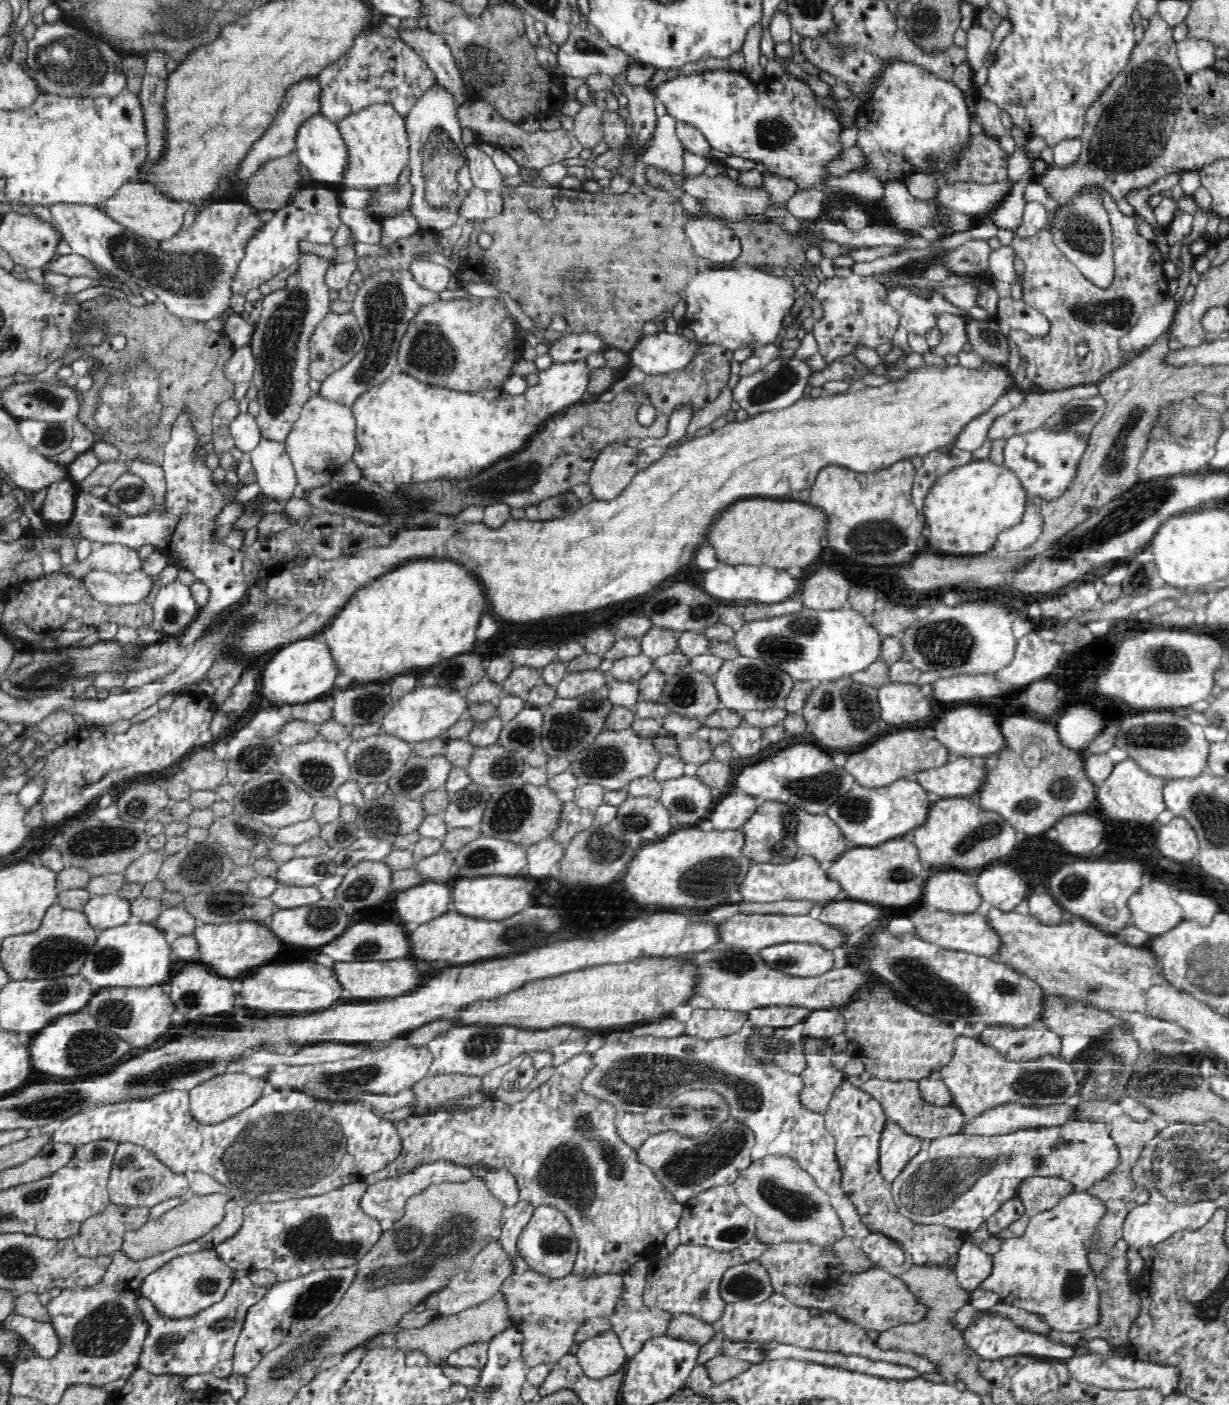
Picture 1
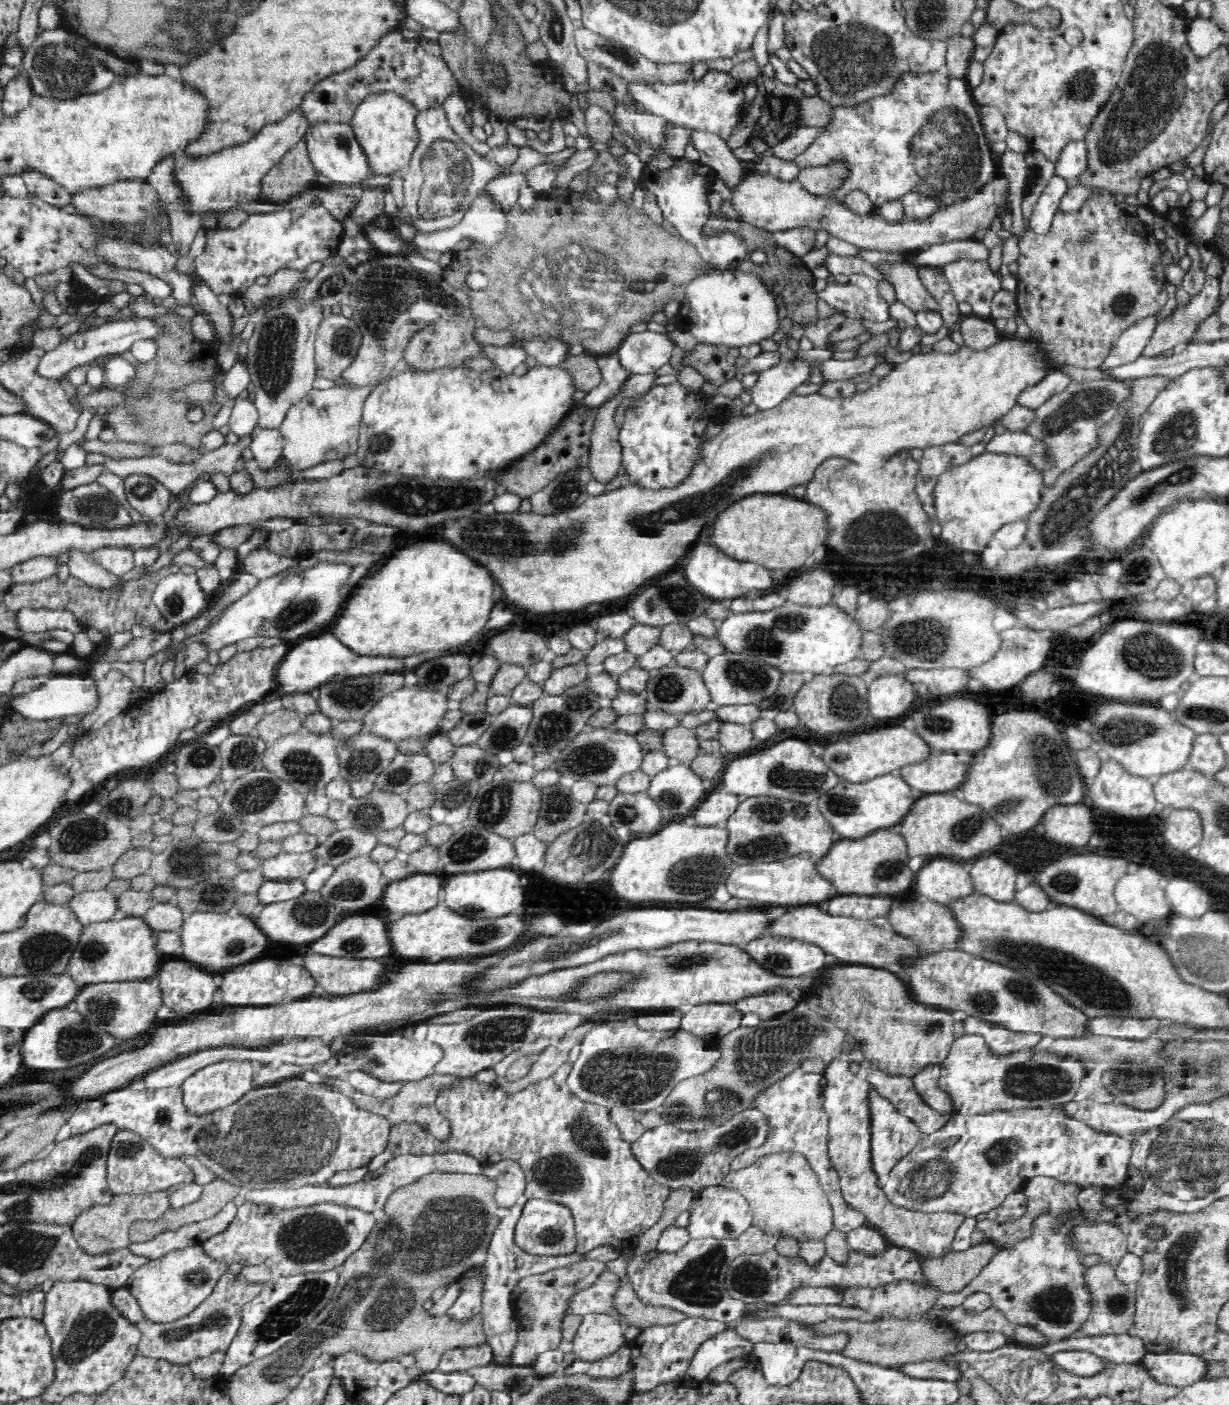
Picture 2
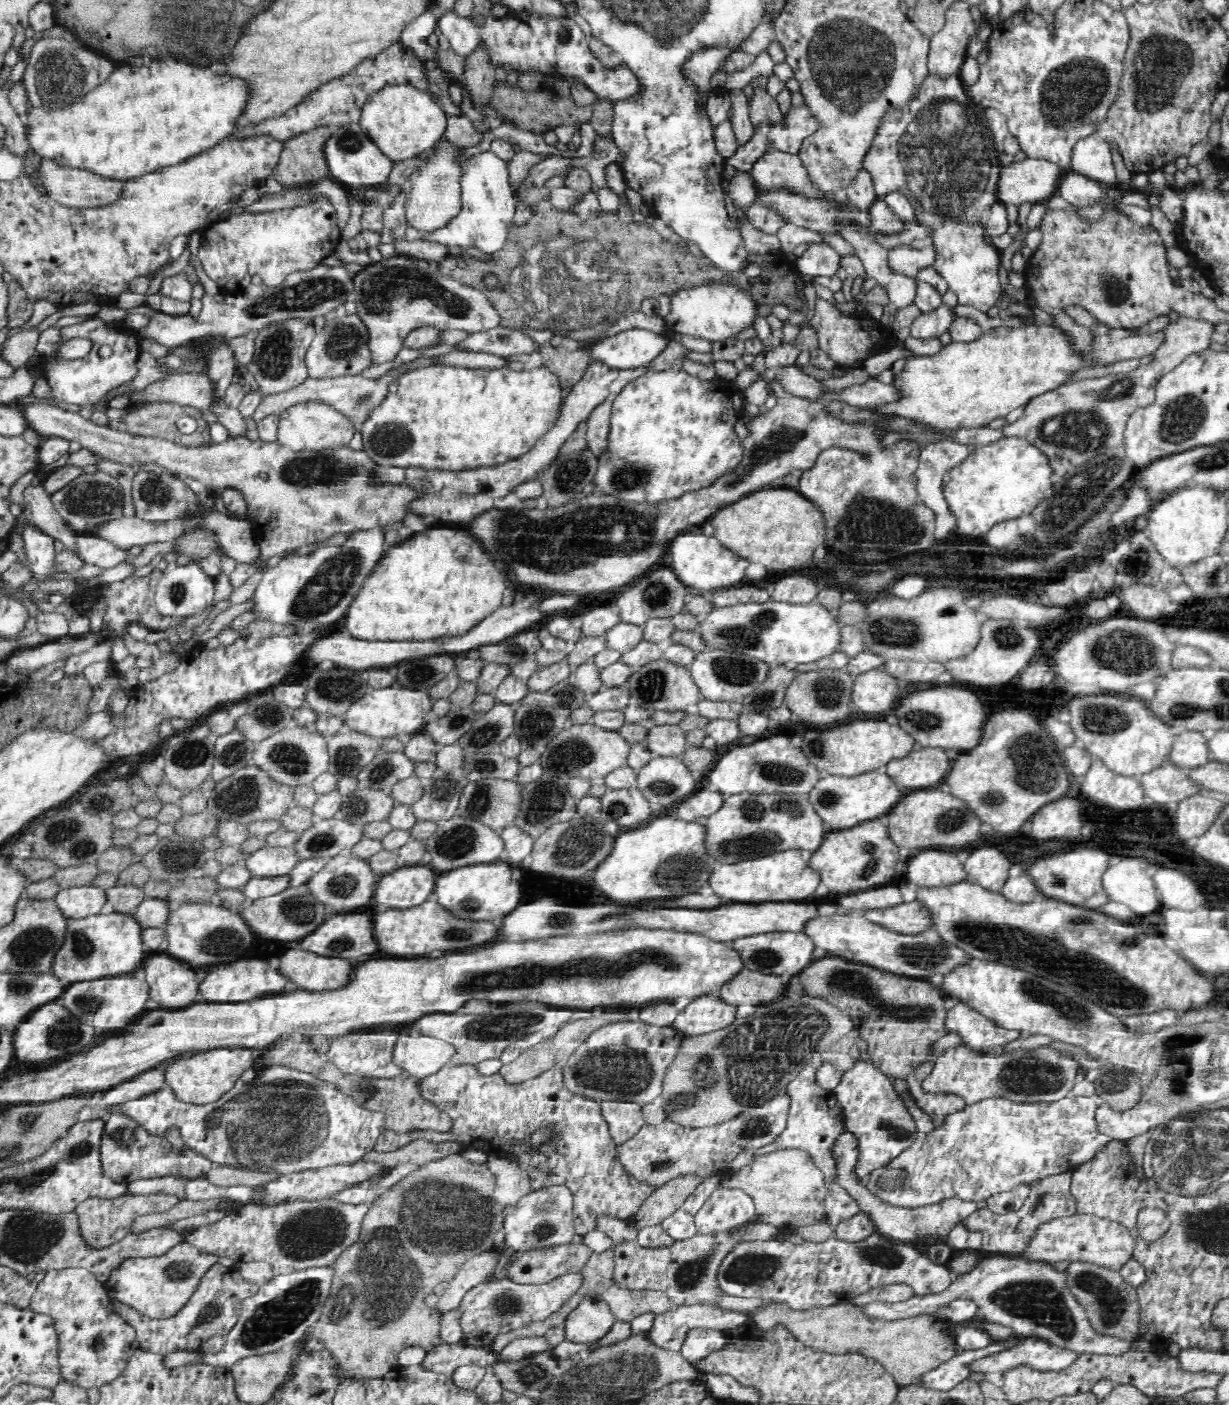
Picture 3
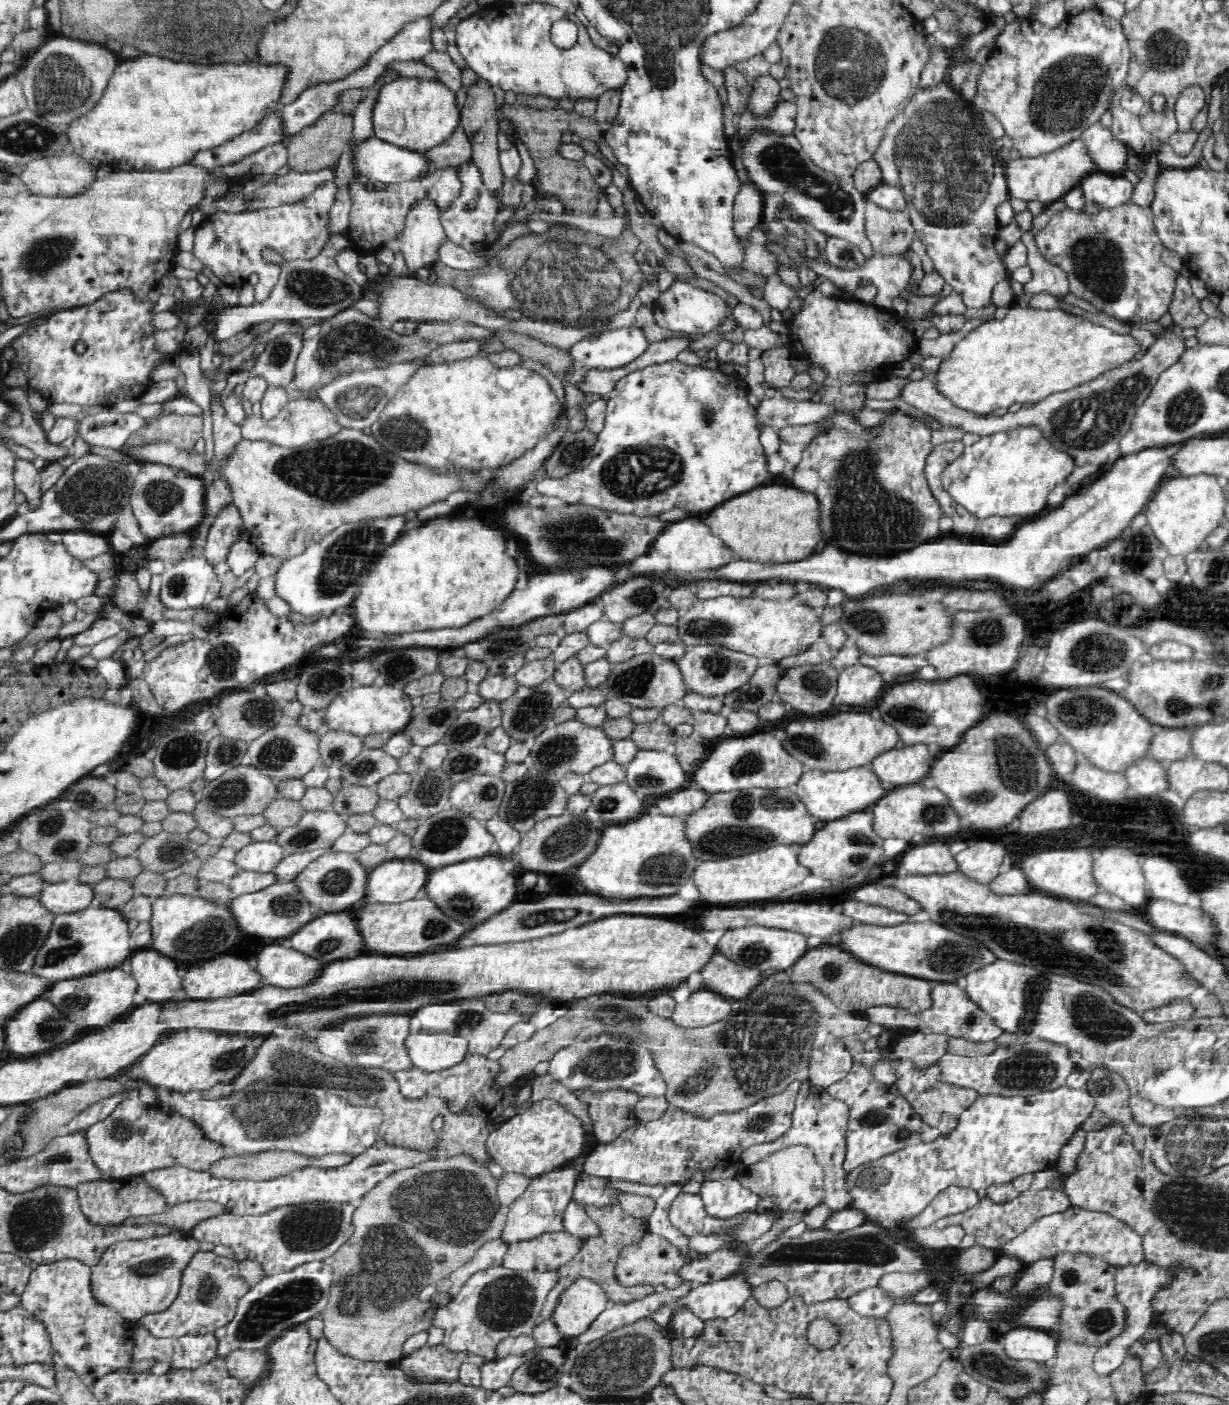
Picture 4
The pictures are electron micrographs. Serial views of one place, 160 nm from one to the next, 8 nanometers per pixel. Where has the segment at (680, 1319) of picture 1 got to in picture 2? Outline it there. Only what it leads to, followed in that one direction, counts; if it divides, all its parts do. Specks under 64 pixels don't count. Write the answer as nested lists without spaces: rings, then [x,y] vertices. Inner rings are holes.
[[[621,1255],[614,1260],[605,1262],[605,1270],[614,1273],[618,1280],[617,1287],[611,1294],[609,1302],[611,1302],[613,1310],[617,1310],[617,1316],[625,1326],[645,1329],[655,1324],[675,1323],[685,1317],[683,1312],[675,1308],[642,1301],[627,1279],[625,1268],[625,1258],[622,1258]]]

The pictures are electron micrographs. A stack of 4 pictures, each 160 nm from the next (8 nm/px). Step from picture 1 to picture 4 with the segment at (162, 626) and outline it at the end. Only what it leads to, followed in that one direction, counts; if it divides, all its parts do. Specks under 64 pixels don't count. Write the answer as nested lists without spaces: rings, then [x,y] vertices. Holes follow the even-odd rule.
[[[204,555],[170,564],[161,574],[161,584],[161,602],[175,610],[208,607],[221,591],[214,565]]]

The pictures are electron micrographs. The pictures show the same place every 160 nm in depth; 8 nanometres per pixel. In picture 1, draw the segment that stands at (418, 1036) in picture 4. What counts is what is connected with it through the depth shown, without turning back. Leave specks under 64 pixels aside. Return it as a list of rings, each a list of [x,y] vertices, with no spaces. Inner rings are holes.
[[[408,1036],[390,1039],[380,1050],[365,1052],[336,1060],[335,1062],[317,1063],[314,1068],[306,1066],[289,1066],[279,1064],[271,1068],[264,1077],[267,1090],[294,1090],[308,1094],[319,1100],[332,1102],[356,1100],[363,1092],[373,1094],[398,1094],[399,1090],[410,1089],[416,1082],[429,1075],[434,1055],[427,1046],[408,1043]]]

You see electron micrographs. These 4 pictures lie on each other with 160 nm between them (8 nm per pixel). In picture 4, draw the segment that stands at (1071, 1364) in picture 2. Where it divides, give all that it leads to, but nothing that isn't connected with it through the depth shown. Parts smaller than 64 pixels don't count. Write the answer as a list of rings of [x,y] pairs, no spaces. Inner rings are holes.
[[[1014,1326],[1009,1332],[998,1337],[1008,1356],[1016,1360],[1052,1362],[1056,1352],[1055,1336],[1044,1329]]]

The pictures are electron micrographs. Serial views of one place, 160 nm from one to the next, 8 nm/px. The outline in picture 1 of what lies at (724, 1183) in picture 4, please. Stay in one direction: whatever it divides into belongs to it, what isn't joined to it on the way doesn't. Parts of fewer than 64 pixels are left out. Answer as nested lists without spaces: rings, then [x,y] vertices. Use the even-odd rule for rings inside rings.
[[[733,1185],[709,1188],[684,1203],[683,1208],[677,1228],[684,1244],[696,1243],[718,1251],[729,1251],[755,1236],[755,1215],[740,1201]]]

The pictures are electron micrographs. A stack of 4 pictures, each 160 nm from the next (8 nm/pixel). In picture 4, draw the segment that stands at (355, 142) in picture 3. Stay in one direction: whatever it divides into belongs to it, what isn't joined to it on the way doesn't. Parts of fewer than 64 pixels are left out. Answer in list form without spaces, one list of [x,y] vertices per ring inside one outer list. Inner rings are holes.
[[[376,137],[370,138],[355,149],[357,176],[366,176],[371,183],[398,184],[406,180],[421,180],[424,174],[433,171],[432,161],[424,151],[408,150]]]

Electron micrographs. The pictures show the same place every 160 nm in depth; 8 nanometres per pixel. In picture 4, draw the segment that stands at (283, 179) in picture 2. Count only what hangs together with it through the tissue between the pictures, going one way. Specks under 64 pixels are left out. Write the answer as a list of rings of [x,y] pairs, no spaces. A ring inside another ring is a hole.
[[[330,111],[323,115],[316,125],[310,126],[298,134],[287,146],[289,152],[288,167],[297,172],[316,172],[338,163],[347,144],[353,140],[354,118],[351,114],[341,114],[340,111]]]

